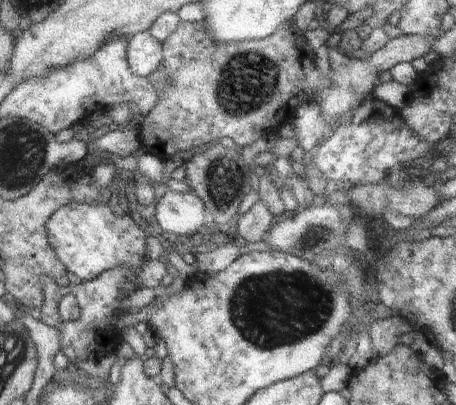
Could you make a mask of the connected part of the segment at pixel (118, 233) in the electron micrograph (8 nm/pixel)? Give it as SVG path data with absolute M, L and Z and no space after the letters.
M70 199L69 203L50 215L46 232L60 262L81 281L116 267L128 267L129 271L135 271L146 260L146 232L114 203L94 201L80 204L80 201Z

